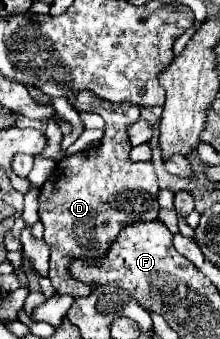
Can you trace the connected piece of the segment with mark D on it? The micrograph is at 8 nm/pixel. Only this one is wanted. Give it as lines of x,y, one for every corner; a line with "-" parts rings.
80,92
74,102
80,112
96,112
106,120
104,138
98,148
72,154
56,164
52,176
40,188
40,220
44,224
44,240
50,246
48,278
58,294
88,296
92,286
76,280
70,274
74,260
102,260
110,244
126,224
158,218
158,180
152,162
132,162
132,144
126,128
140,118
140,108
134,104
106,104

